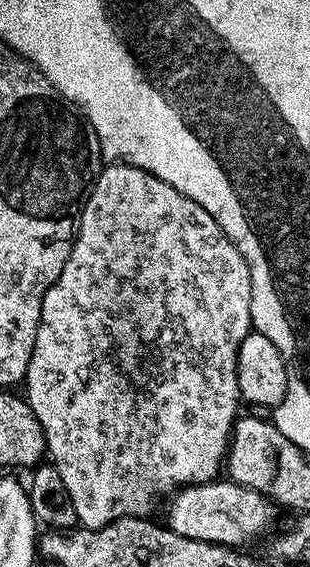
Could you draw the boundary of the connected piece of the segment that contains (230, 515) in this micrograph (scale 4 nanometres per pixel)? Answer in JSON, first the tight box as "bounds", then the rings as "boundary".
{"bounds":[164,480,279,548],"boundary":[[[228,480],[183,486],[168,502],[169,511],[166,512],[164,521],[171,532],[191,540],[213,542],[216,546],[230,548],[245,548],[248,547],[245,546],[248,542],[253,542],[256,538],[264,539],[274,529],[272,526],[276,524],[279,513],[279,507],[273,499]]]}

